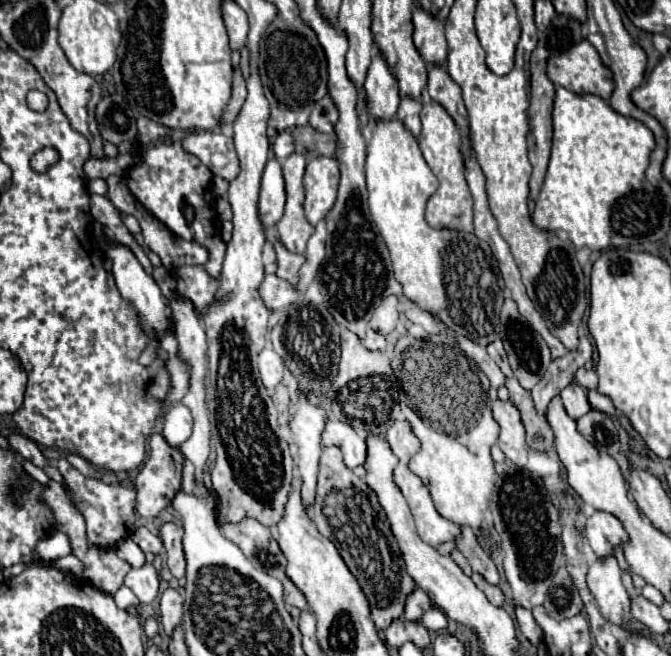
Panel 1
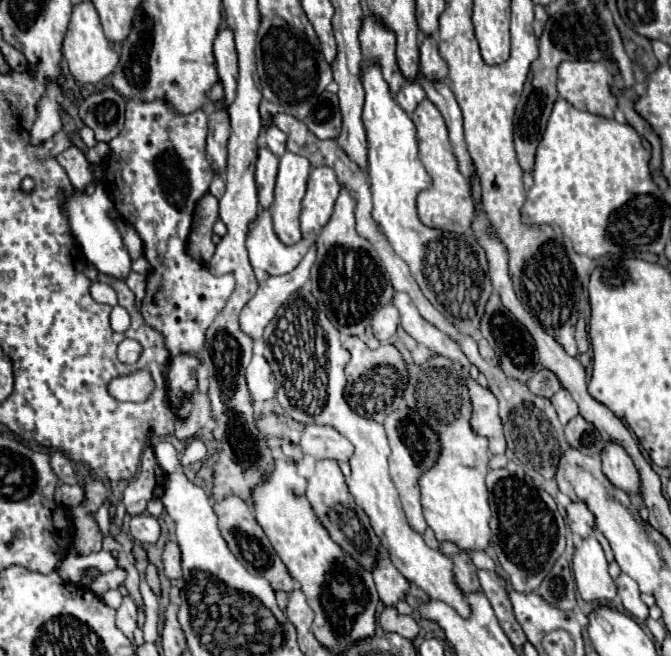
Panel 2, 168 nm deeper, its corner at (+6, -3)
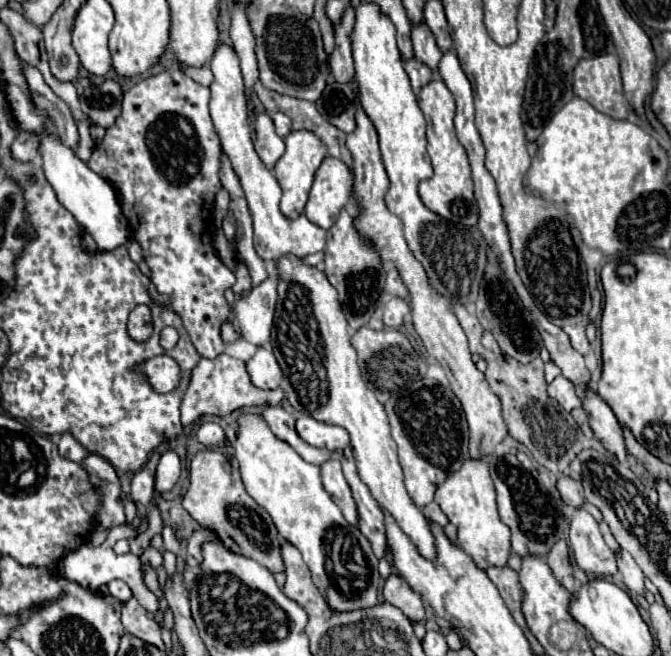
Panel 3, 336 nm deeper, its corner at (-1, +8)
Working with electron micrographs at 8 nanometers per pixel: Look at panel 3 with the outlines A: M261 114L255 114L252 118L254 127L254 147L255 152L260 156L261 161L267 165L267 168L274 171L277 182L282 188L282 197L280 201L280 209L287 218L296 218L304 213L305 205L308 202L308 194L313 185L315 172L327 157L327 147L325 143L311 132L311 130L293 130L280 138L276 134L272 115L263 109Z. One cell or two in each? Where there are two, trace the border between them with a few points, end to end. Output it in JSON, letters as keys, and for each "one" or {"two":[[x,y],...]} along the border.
{"A":{"two":[[284,138],[284,152],[276,160],[272,168]]}}

